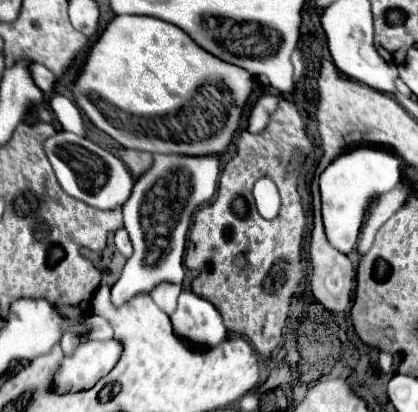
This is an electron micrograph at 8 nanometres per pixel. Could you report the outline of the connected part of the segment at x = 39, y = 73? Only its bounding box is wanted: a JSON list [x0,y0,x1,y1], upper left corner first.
[30,63,54,93]

